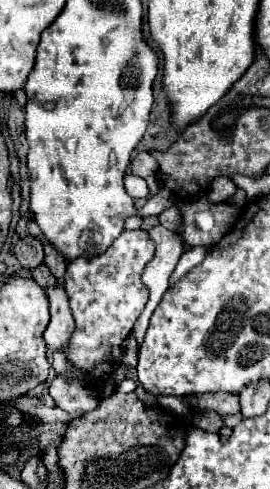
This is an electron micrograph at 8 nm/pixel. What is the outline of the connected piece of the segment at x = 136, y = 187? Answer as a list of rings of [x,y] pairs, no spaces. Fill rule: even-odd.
[[[133,174],[125,176],[125,190],[129,192],[131,198],[145,198],[147,192],[149,192],[145,180],[143,180],[143,178],[137,178],[137,176],[133,176]]]

